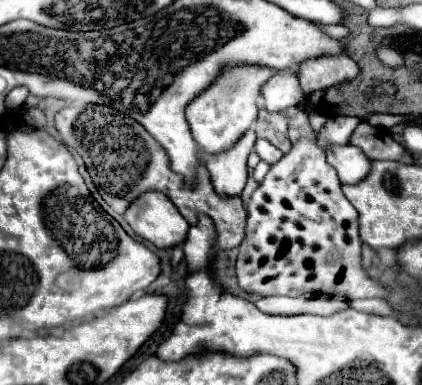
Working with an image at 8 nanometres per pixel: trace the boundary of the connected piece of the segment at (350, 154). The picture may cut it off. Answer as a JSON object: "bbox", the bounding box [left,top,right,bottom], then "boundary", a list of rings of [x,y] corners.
{"bbox":[326,146,372,184],"boundary":[[[332,146],[326,152],[328,164],[340,174],[342,184],[358,184],[372,168],[372,160],[356,146]]]}

